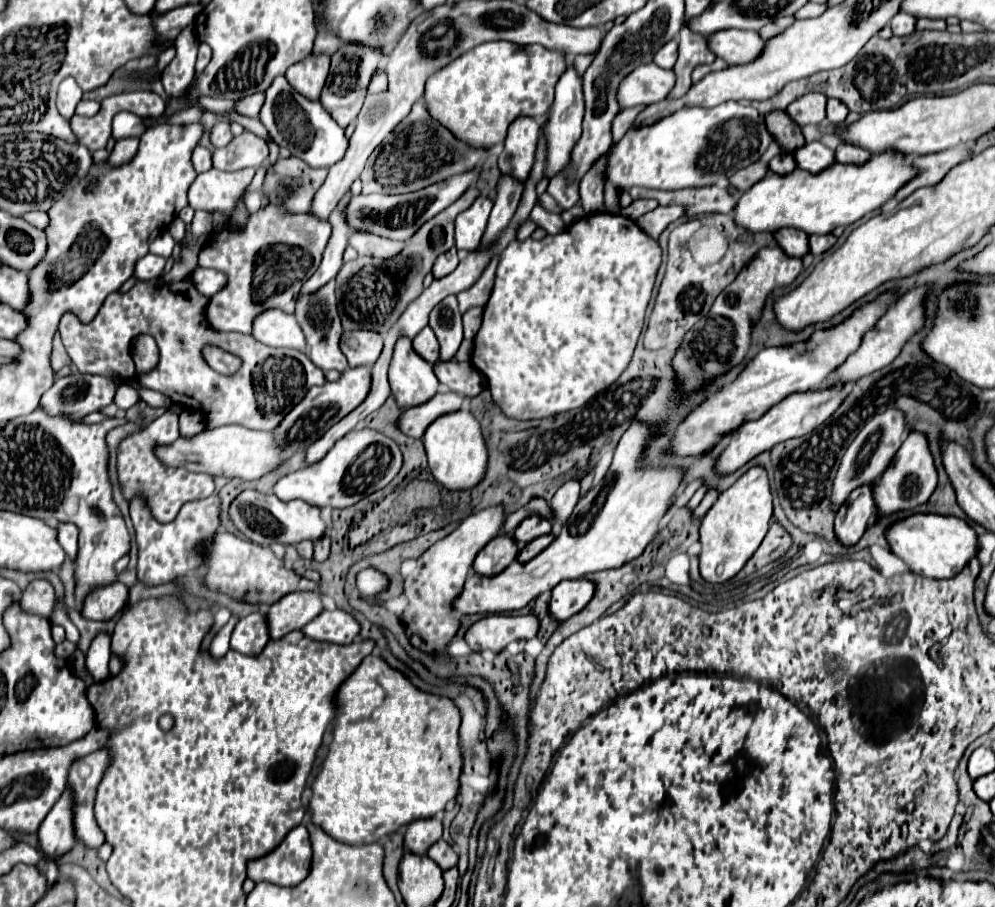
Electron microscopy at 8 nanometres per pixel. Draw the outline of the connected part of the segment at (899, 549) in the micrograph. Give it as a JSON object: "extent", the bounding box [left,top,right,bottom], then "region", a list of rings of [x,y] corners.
{"extent":[886,514,978,578],"region":[[[916,514],[896,522],[886,532],[892,552],[902,558],[914,574],[924,578],[952,578],[978,554],[978,534],[964,520],[938,514]]]}

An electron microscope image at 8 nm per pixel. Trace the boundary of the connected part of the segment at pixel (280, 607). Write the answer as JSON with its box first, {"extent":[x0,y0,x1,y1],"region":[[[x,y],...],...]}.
{"extent":[268,592,324,640],"region":[[[292,592],[268,608],[270,638],[278,640],[292,630],[300,630],[324,610],[322,592]]]}

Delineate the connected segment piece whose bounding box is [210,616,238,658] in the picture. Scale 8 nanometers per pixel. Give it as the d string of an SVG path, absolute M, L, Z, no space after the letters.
M232 616L232 618L228 620L228 624L224 624L224 626L218 630L216 638L214 638L212 644L210 644L210 652L212 652L214 658L220 658L220 656L224 656L224 654L230 650L230 636L232 636L232 630L234 630L236 622L238 622L238 616Z

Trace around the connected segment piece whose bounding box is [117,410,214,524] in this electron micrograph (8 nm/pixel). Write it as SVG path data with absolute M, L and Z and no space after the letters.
M166 410L160 418L150 422L140 432L126 436L120 442L117 453L118 482L124 500L132 502L136 496L140 496L144 504L150 506L150 514L163 524L170 522L186 502L214 494L214 480L210 474L198 474L198 472L188 472L182 468L174 468L156 458L154 450L158 446L172 444L178 436L180 436L178 414L172 410Z

